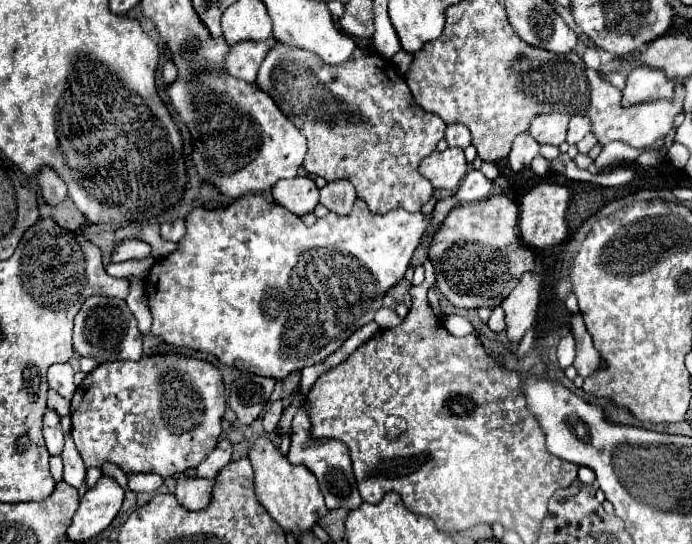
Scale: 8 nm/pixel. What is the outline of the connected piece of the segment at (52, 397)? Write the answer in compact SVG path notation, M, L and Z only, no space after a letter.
M49 389L47 395L47 407L55 410L60 417L70 415L70 401L67 401L51 389Z

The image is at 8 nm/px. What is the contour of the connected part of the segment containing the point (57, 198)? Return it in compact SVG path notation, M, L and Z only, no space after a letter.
M43 168L41 174L37 176L37 182L41 188L41 196L49 206L57 206L67 198L67 186L59 178L59 174L55 174L55 170Z

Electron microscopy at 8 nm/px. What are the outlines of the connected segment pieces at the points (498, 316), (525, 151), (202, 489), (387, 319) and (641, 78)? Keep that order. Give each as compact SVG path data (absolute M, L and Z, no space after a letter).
M493 308L487 326L489 326L493 332L503 332L503 328L505 328L505 314L503 314L503 308Z
M523 132L515 138L511 154L509 154L509 164L513 172L519 172L531 164L531 160L539 154L539 144L535 138L531 138L529 132Z
M181 478L181 480L177 480L175 498L187 510L203 510L211 502L213 486L215 486L215 478L211 478L211 480Z
M388 308L379 309L374 317L374 321L380 328L395 327L403 322L404 318L398 316L394 310Z
M645 66L633 68L627 76L627 84L623 88L623 106L635 106L653 100L671 100L675 90L675 80L659 74L659 70L647 70Z

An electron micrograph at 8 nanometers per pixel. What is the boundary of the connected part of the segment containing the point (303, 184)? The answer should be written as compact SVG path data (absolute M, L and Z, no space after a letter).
M309 176L279 180L271 192L275 202L279 202L281 206L285 206L289 212L297 216L311 214L319 204L319 188Z

